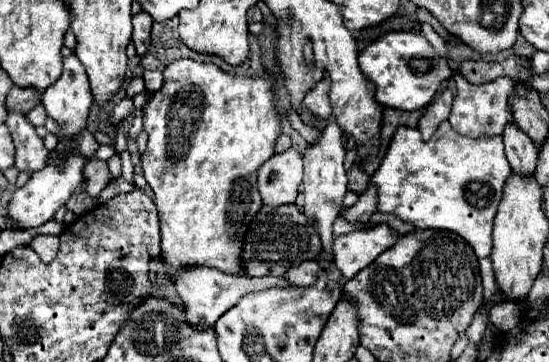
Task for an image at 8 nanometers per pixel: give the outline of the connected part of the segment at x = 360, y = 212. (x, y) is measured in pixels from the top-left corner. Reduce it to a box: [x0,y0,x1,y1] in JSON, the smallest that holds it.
[342,184,378,222]

